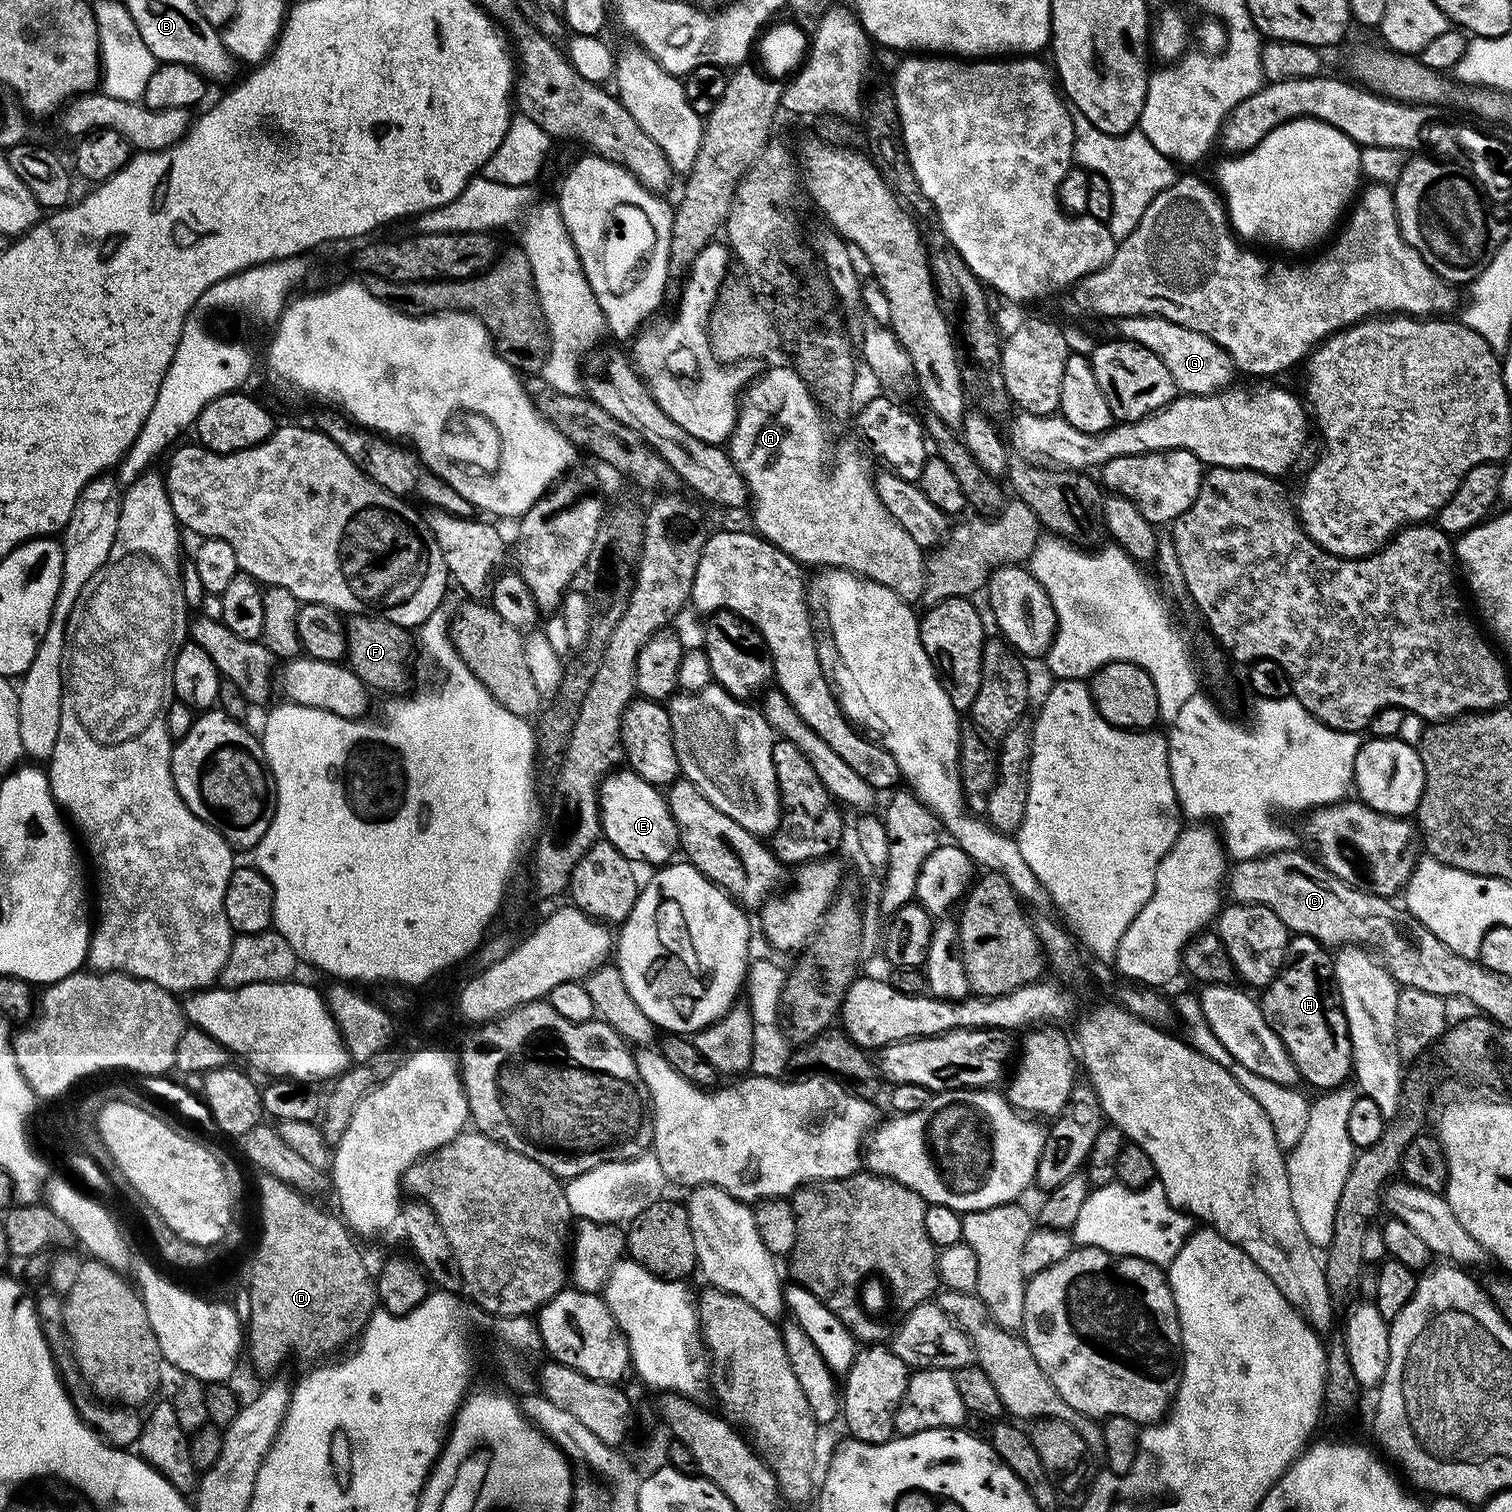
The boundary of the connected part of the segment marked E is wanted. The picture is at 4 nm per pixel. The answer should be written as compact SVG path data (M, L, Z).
M613 770L600 782L600 827L603 839L609 840L624 857L633 862L641 860L651 866L663 866L677 855L680 835L668 809L665 793L659 787L643 780L631 770Z

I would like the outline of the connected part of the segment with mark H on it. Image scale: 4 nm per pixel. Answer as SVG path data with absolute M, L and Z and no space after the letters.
M1293 935L1288 941L1291 959L1263 989L1258 1000L1270 1030L1282 1038L1294 1066L1300 1071L1300 1080L1313 1084L1316 1090L1341 1087L1347 1081L1344 1079L1352 1076L1350 1030L1336 990L1334 960L1328 952L1314 938Z

